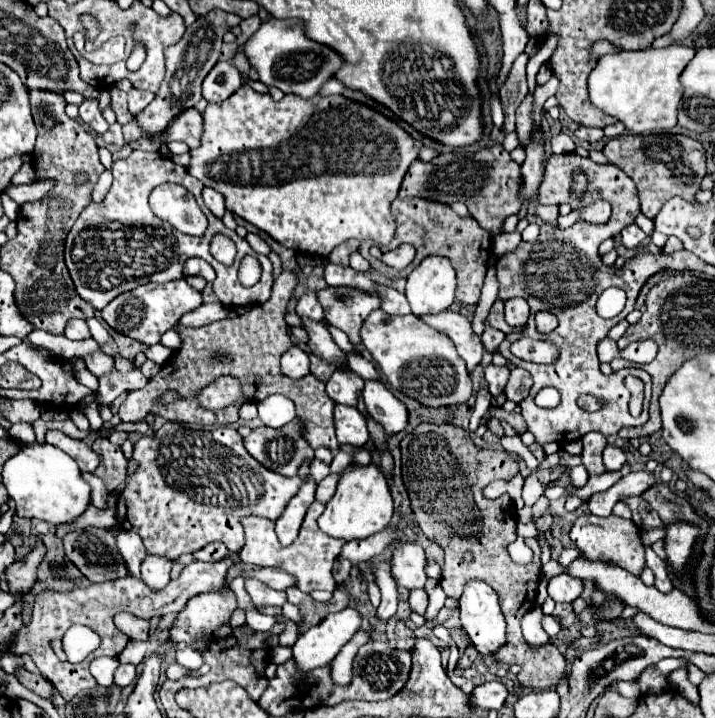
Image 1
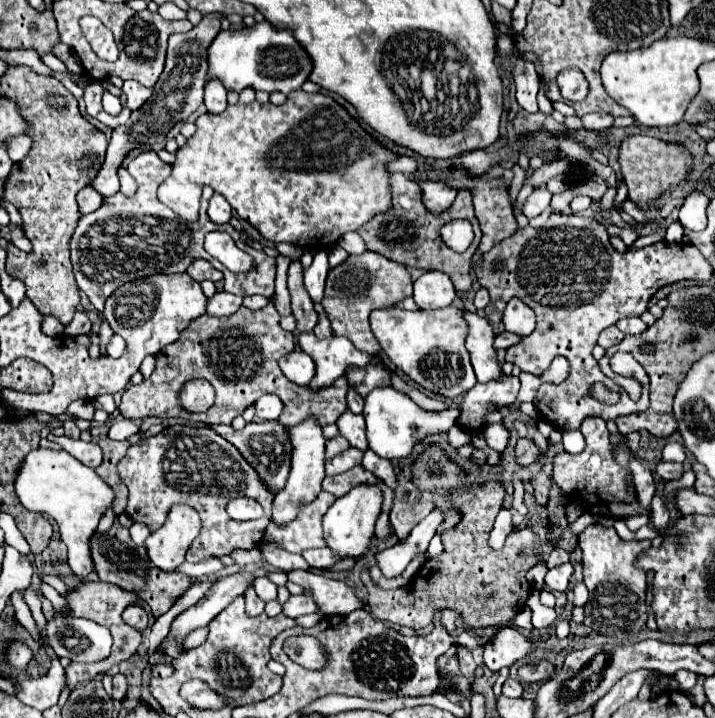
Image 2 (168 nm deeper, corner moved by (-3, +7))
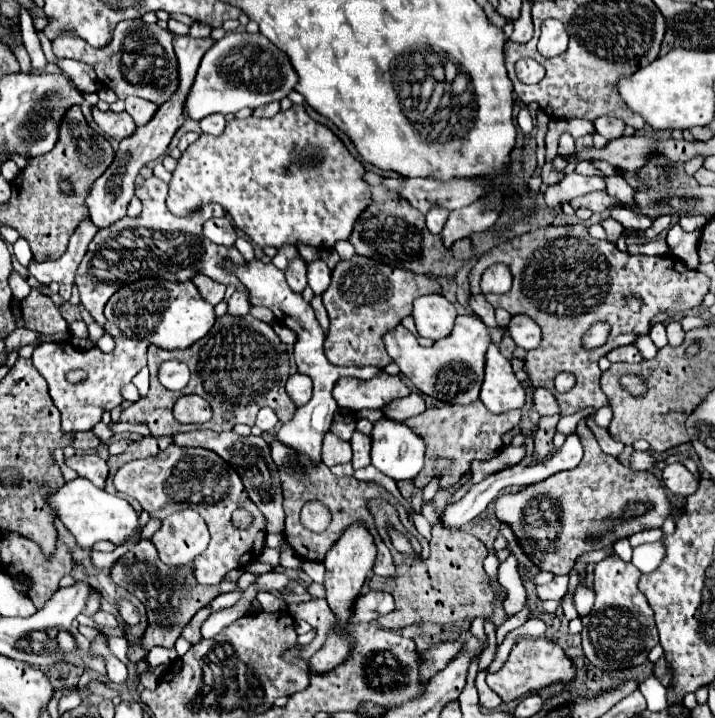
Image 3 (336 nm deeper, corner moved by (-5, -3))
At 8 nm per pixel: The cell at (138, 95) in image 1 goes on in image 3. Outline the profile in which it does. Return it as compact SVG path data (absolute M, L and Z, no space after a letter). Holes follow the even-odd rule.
M138 96L126 98L126 112L134 118L136 126L148 124L156 110L158 110L158 106L154 106L152 102L144 102L144 98L138 98Z

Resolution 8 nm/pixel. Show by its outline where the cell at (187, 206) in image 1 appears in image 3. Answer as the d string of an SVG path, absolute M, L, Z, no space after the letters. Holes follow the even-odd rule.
M292 106L290 110L278 112L272 118L246 118L226 124L222 136L202 134L186 150L186 174L180 168L172 172L168 210L176 216L186 216L208 202L224 206L232 216L236 228L240 228L258 246L274 246L306 242L318 250L328 250L338 240L348 240L358 214L370 204L370 186L362 180L364 166L350 156L346 146L334 136L326 126L318 124L308 116L302 106ZM276 142L292 144L292 164L286 170L276 170Z

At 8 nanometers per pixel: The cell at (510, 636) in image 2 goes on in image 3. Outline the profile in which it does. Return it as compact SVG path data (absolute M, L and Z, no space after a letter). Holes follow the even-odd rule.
M540 636L540 638L520 638L514 644L502 670L496 674L488 674L486 682L492 688L492 692L496 692L502 698L502 702L512 702L528 692L540 692L558 682L572 682L574 678L576 678L576 666L564 654L564 650L554 640Z

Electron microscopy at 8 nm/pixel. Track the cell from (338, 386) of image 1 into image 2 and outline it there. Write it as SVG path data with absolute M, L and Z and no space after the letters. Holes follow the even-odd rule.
M354 386L348 388L348 408L354 412L354 414L360 414L362 412L362 406L364 406L364 398L356 392Z

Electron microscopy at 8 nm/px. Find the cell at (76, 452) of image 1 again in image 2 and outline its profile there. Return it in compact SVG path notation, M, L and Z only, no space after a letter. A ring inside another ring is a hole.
M50 434L48 436L52 442L60 444L66 452L70 452L74 458L82 460L82 464L90 466L90 468L96 468L102 464L102 450L98 444L94 442L84 442L84 440L72 440L68 436L54 436Z

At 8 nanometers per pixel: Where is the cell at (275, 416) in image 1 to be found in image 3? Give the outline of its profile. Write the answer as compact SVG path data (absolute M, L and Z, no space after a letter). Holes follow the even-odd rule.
M262 408L262 410L258 412L256 426L258 426L260 430L270 432L270 430L274 430L274 426L276 426L276 424L278 424L278 416L274 414L274 410L270 410L270 408Z

